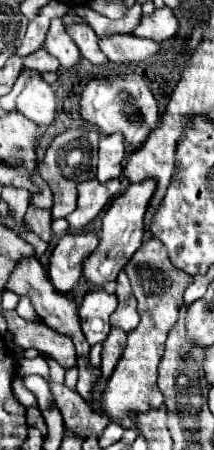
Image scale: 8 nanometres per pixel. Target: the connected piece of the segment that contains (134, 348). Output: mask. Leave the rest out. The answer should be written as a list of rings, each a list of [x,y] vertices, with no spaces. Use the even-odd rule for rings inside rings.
[[[157,239],[143,241],[131,261],[125,265],[125,273],[131,281],[141,321],[135,331],[127,333],[125,351],[113,375],[105,381],[101,393],[101,411],[111,419],[123,419],[137,413],[145,413],[155,407],[155,403],[163,403],[163,395],[157,389],[157,369],[163,357],[167,333],[177,321],[179,303],[183,303],[183,289],[191,281],[187,273],[173,267],[167,249]]]

